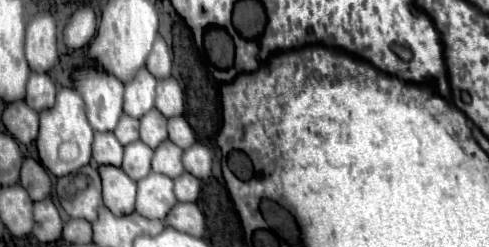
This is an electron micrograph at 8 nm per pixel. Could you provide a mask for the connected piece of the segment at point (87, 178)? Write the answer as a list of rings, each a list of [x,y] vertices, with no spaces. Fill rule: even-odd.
[[[87,164],[79,172],[57,180],[57,198],[63,210],[71,218],[85,218],[89,222],[97,220],[97,208],[101,206],[101,180],[97,168]]]

